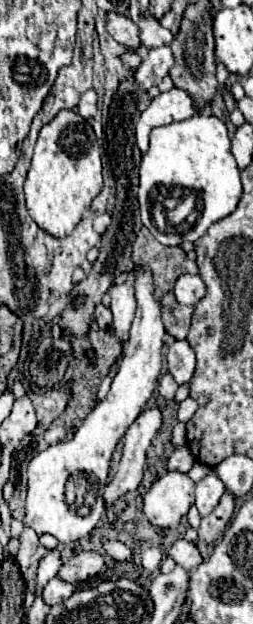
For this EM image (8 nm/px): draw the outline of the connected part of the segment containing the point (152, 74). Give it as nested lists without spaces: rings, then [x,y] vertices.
[[[170,47],[152,49],[144,59],[144,63],[138,67],[136,81],[148,91],[150,87],[158,85],[164,79],[164,75],[168,75],[168,71],[172,69],[172,63],[174,63],[174,55]]]

